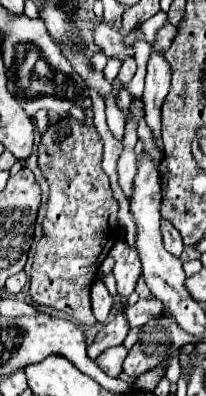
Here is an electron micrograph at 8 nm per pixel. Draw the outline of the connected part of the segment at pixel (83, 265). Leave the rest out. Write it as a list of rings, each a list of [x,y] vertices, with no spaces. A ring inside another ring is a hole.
[[[87,110],[87,122],[81,124],[75,118],[63,118],[61,122],[47,128],[47,132],[41,138],[39,144],[39,168],[47,176],[47,182],[51,186],[49,202],[47,202],[47,216],[43,220],[43,240],[37,244],[37,254],[33,260],[31,270],[31,288],[29,294],[35,304],[39,306],[51,306],[65,314],[69,314],[73,320],[77,320],[83,326],[95,326],[97,320],[91,312],[89,302],[89,288],[95,280],[95,274],[109,254],[111,246],[117,240],[119,224],[117,224],[117,202],[113,200],[109,178],[101,168],[101,154],[103,144],[99,134],[93,128],[93,112]]]

